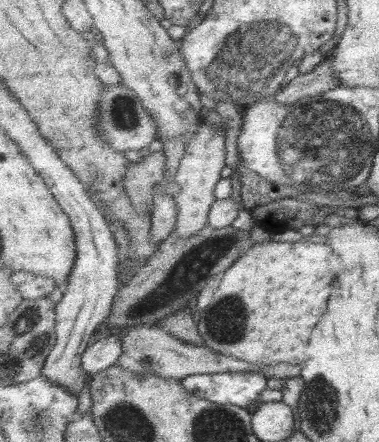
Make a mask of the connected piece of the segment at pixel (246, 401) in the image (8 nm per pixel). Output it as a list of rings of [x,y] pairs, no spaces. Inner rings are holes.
[[[262,371],[193,374],[183,380],[183,385],[192,394],[212,402],[248,408],[261,400],[268,379]]]

